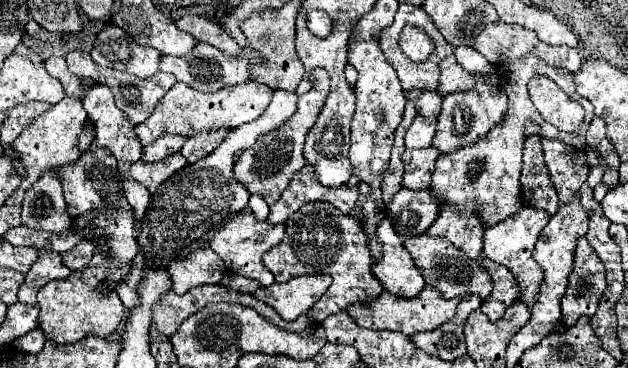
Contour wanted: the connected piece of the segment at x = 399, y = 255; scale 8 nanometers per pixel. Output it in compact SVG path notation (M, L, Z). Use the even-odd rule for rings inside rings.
M385 218L379 224L377 234L383 242L383 258L377 264L373 264L375 278L391 294L405 298L419 296L425 288L425 280L413 266L409 252L403 248L403 238L397 232L393 232L389 218Z

